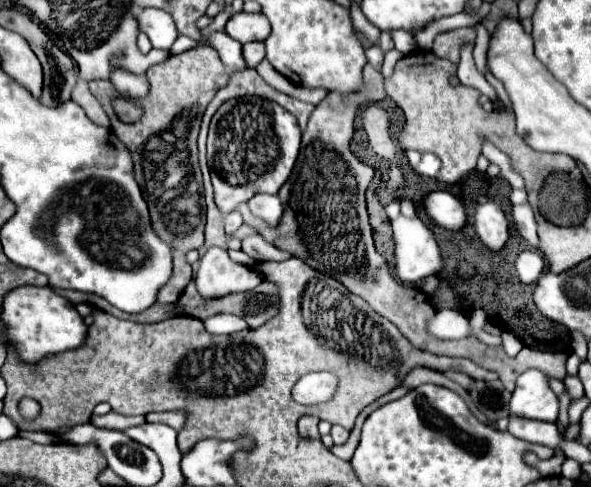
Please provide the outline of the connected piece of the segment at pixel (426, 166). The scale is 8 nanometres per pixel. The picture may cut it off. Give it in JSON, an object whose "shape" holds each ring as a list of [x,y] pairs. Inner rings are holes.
{"shape":[[[423,153],[419,165],[415,167],[415,171],[423,177],[437,177],[439,169],[441,169],[441,159],[433,153]]]}

